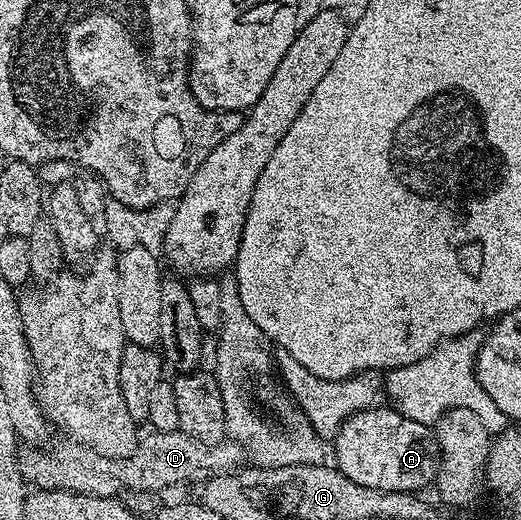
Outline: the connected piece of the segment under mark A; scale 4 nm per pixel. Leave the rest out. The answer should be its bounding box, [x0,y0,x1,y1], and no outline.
[333,406,440,493]

